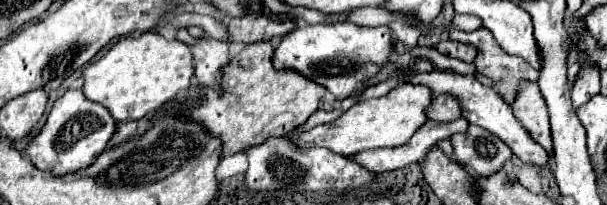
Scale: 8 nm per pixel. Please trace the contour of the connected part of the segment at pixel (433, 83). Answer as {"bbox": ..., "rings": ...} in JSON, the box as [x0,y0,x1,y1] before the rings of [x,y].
{"bbox":[406,71,552,167],"rings":[[[432,71],[432,73],[408,73],[406,75],[406,81],[412,81],[412,83],[422,83],[426,87],[432,89],[434,95],[440,95],[440,93],[454,93],[458,95],[460,103],[462,103],[462,115],[472,123],[472,125],[478,125],[490,133],[494,133],[496,137],[500,137],[510,149],[512,153],[528,163],[528,165],[536,165],[536,167],[548,167],[550,165],[550,159],[552,155],[532,139],[532,135],[520,125],[520,121],[514,117],[512,113],[512,107],[492,89],[492,87],[484,87],[482,83],[478,83],[474,79],[474,75],[460,75],[460,73],[448,73],[448,71]]]}

